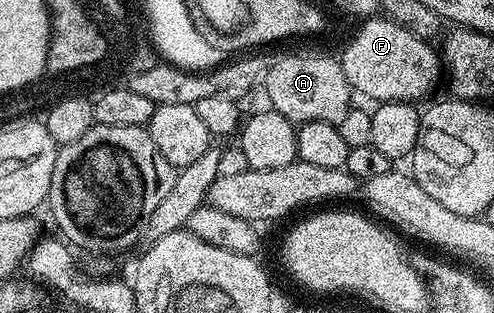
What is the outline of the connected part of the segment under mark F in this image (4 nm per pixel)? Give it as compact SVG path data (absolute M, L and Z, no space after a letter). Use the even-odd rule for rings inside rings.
M373 16L361 21L356 30L356 35L348 42L344 50L344 58L339 59L339 64L344 70L346 80L351 84L357 95L365 94L373 98L373 103L381 102L411 102L419 103L419 98L424 98L436 85L442 82L442 58L431 41L419 38L406 27L393 22L387 16Z

